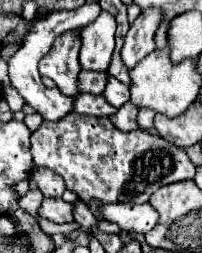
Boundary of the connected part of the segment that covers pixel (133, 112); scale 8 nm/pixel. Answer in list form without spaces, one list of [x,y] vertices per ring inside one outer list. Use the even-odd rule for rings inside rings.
[[[129,101],[129,103],[125,103],[125,105],[111,117],[111,121],[113,121],[115,127],[121,129],[121,131],[133,131],[133,129],[139,127],[139,123],[137,123],[137,113],[139,113],[139,109],[135,109],[135,105],[131,105],[131,101]]]

